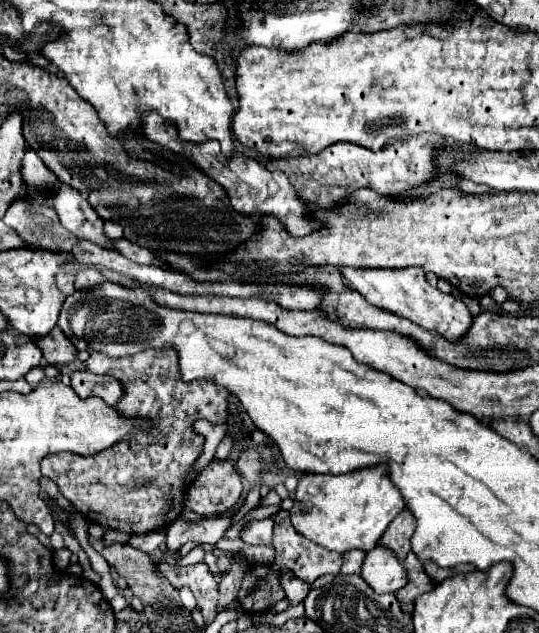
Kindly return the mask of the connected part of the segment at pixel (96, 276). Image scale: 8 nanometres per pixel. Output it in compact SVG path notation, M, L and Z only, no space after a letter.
M83 268L77 272L75 276L75 288L91 288L91 286L99 286L103 282L103 274L99 268Z

